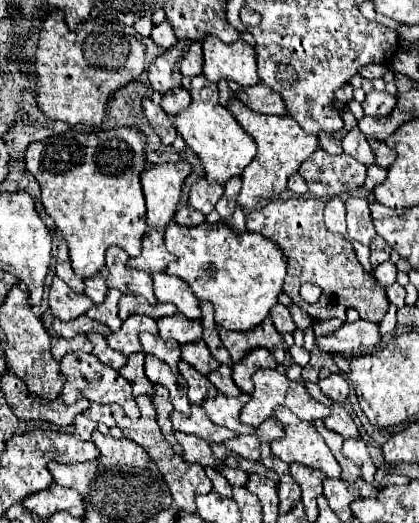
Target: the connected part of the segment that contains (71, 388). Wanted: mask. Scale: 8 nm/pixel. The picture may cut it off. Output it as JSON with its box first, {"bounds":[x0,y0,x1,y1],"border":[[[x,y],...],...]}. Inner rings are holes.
{"bounds":[60,352,140,420],"border":[[[86,352],[66,354],[66,356],[60,360],[60,370],[62,370],[62,374],[66,376],[66,382],[64,382],[64,388],[62,388],[62,400],[64,400],[66,404],[74,404],[74,402],[82,396],[82,398],[86,398],[86,400],[90,400],[90,402],[96,402],[96,404],[120,404],[130,420],[140,418],[140,410],[138,410],[138,406],[136,406],[136,402],[134,402],[130,382],[124,380],[124,378],[122,378],[116,370],[112,370],[110,366],[102,364],[96,356],[86,354]]]}

